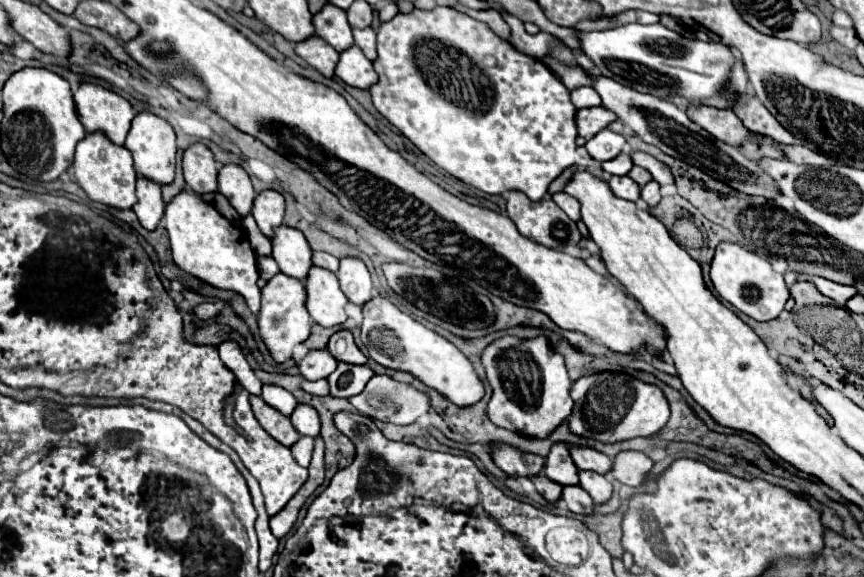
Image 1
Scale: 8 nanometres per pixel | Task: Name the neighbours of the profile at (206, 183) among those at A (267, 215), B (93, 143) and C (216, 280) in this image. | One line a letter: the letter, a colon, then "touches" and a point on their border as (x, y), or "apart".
A: apart
B: apart
C: touches (193, 191)

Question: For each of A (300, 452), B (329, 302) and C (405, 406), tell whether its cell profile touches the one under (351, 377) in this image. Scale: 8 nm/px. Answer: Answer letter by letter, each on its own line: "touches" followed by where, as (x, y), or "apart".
A: apart
B: apart
C: touches (362, 390)

